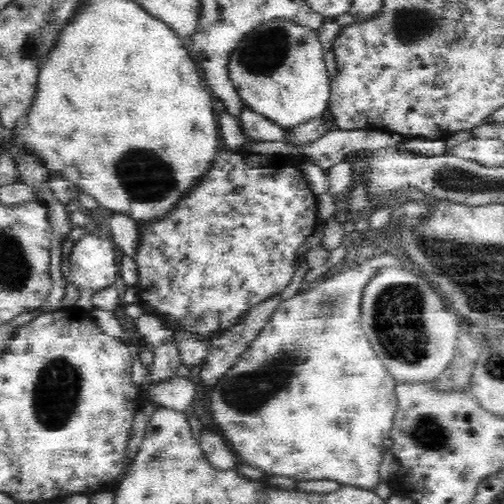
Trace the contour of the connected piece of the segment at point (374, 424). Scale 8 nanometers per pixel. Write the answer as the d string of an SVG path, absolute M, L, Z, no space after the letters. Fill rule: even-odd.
M392 254L380 255L379 257L370 259L365 263L358 264L357 267L348 269L334 275L333 277L324 277L312 288L308 288L305 292L296 292L294 298L290 298L288 302L280 304L280 308L276 310L276 314L272 316L272 320L268 322L268 326L264 326L264 330L260 332L260 336L252 342L252 346L242 354L242 358L238 360L238 364L214 386L212 392L212 403L210 410L214 415L214 424L220 432L222 439L231 446L232 453L236 455L239 464L258 469L265 476L284 477L294 481L300 480L334 480L342 486L351 485L360 489L374 491L382 482L379 476L380 461L386 450L383 442L390 438L392 430L392 422L394 414L398 410L397 396L395 393L395 380L390 376L387 368L378 360L374 349L371 347L367 336L361 329L361 296L364 287L370 282L371 278L384 267L403 267L406 264L402 258L392 256Z

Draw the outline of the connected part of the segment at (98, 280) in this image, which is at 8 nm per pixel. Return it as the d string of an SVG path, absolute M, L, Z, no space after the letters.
M94 232L85 233L75 241L67 260L70 270L66 279L80 287L84 304L97 290L114 285L118 276L119 251L113 239Z

